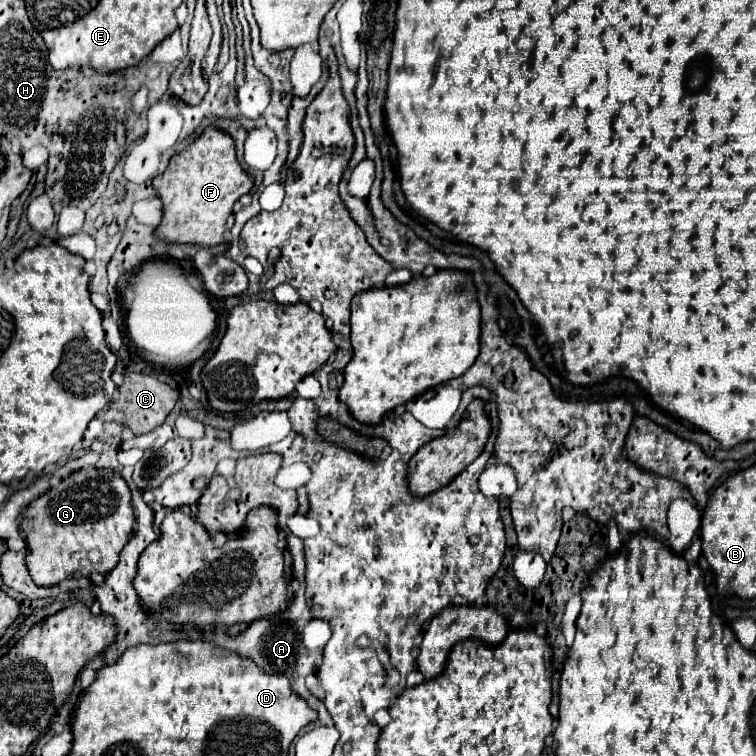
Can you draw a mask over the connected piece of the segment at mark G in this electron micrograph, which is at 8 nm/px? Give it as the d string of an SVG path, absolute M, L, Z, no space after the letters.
M93 469L93 471L75 471L67 479L45 491L37 497L25 511L25 519L21 521L21 529L27 533L27 569L37 585L55 585L69 577L89 577L91 573L107 573L123 551L125 543L133 533L133 507L131 507L131 491L125 479L109 469Z

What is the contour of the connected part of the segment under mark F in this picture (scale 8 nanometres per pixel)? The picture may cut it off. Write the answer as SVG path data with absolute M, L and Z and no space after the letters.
M207 127L199 139L177 153L169 167L153 179L153 189L163 201L163 219L155 237L175 245L213 247L225 241L225 221L233 213L233 203L253 187L251 175L235 159L235 145L227 133Z

